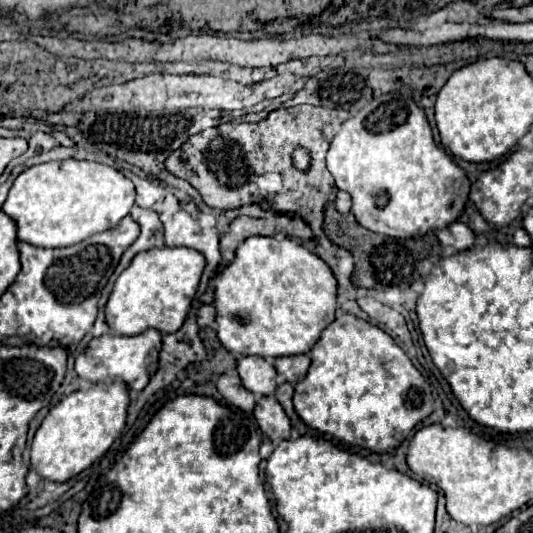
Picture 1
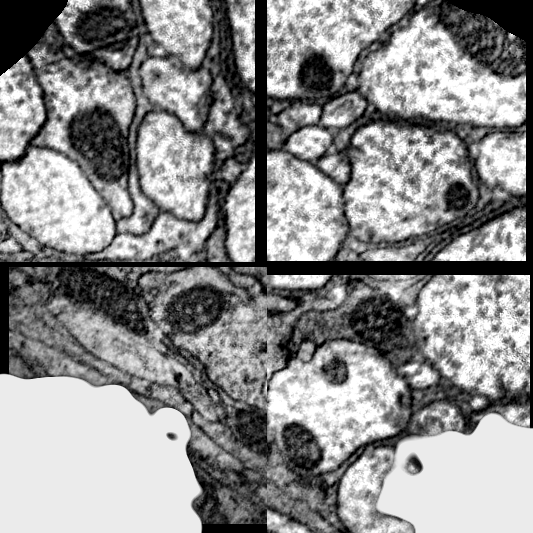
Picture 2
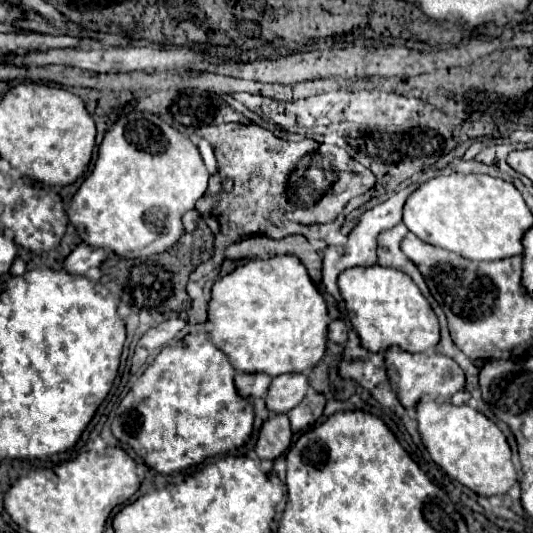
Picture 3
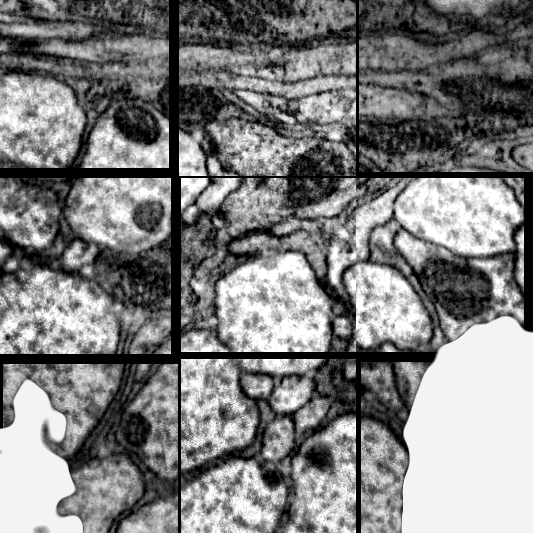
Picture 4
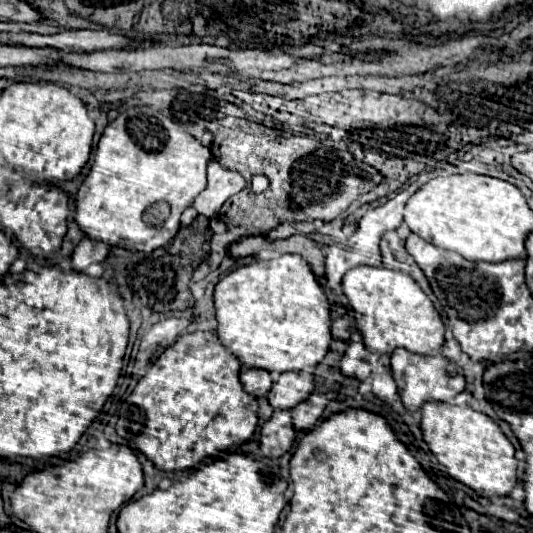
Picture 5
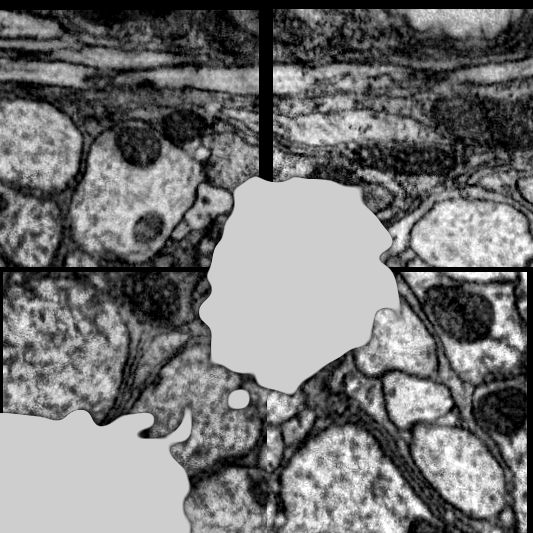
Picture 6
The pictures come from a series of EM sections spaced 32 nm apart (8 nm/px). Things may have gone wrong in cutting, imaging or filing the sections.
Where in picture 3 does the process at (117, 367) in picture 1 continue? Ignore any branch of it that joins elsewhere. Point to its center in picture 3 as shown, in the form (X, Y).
(436, 375)

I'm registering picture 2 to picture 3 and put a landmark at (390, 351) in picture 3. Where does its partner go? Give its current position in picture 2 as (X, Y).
(192, 126)

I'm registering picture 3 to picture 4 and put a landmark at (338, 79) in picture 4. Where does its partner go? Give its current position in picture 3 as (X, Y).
(337, 81)

